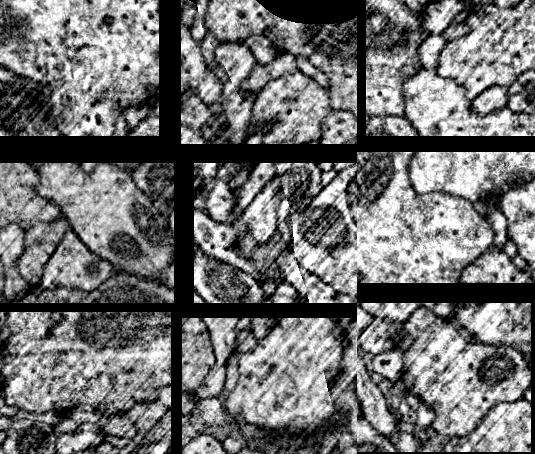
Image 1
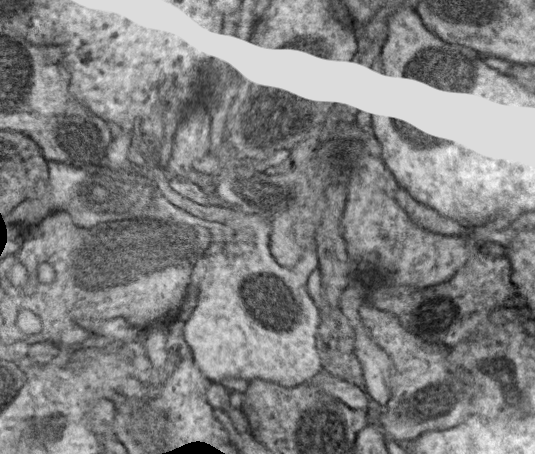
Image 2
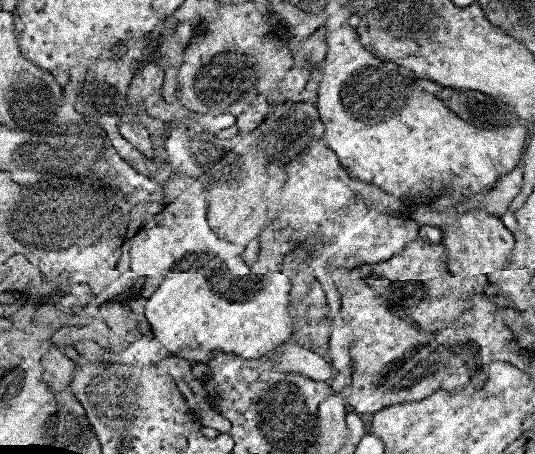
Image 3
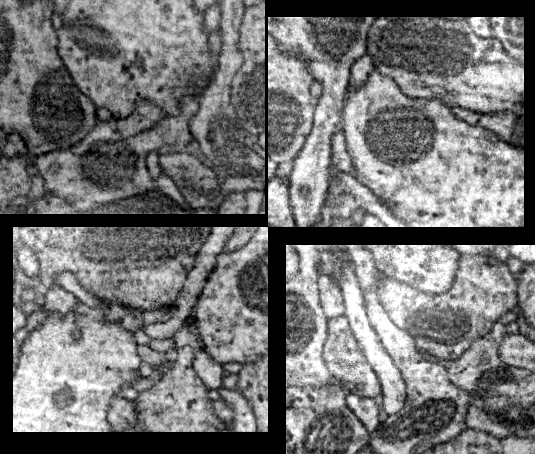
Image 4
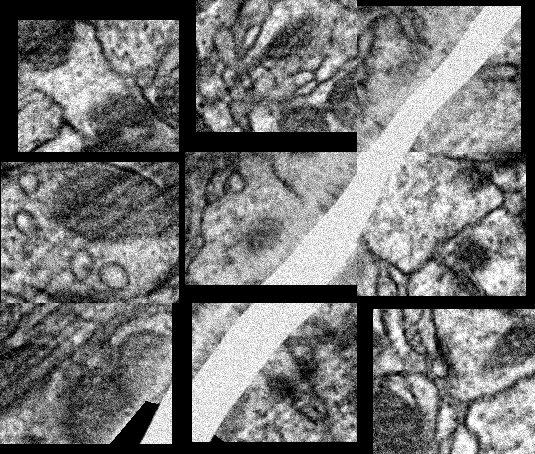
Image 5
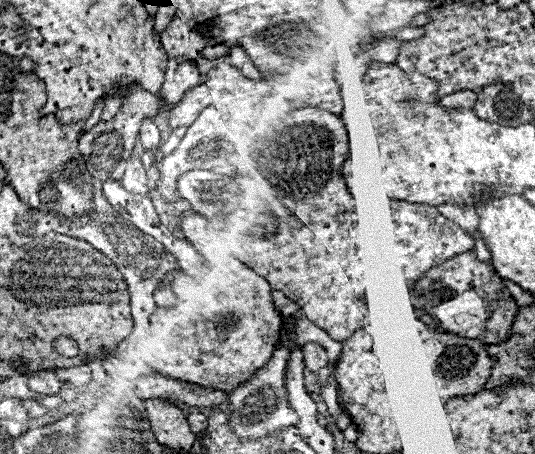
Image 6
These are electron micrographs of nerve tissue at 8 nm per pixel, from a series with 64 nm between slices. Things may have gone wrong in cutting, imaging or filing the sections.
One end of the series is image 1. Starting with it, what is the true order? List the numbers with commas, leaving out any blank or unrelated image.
1, 6, 5, 3, 2, 4

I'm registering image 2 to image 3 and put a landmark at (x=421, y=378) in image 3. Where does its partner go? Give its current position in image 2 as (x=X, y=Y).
(x=457, y=402)

